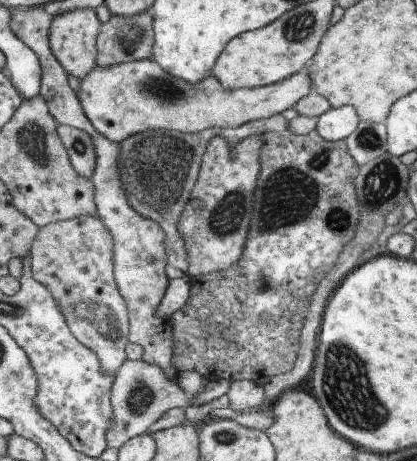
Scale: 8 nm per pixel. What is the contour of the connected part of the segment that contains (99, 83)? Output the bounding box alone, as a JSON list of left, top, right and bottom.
[79,58,314,143]

